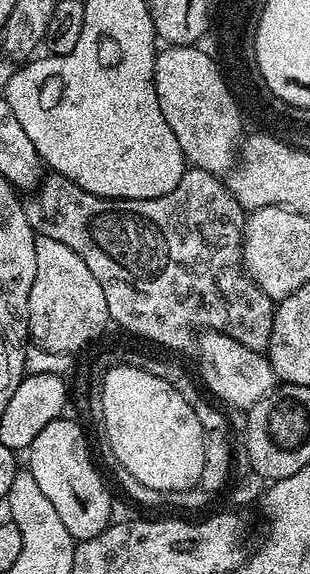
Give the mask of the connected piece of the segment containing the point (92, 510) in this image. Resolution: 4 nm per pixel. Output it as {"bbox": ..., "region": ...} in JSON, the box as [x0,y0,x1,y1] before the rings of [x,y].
{"bbox":[28,417,110,541],"region":[[[63,417],[44,425],[36,441],[32,441],[28,448],[29,455],[28,470],[32,477],[36,477],[36,485],[40,485],[44,497],[52,501],[60,521],[64,521],[64,529],[68,529],[75,541],[96,537],[105,527],[110,526],[110,491],[90,460],[86,435],[80,424]]]}

